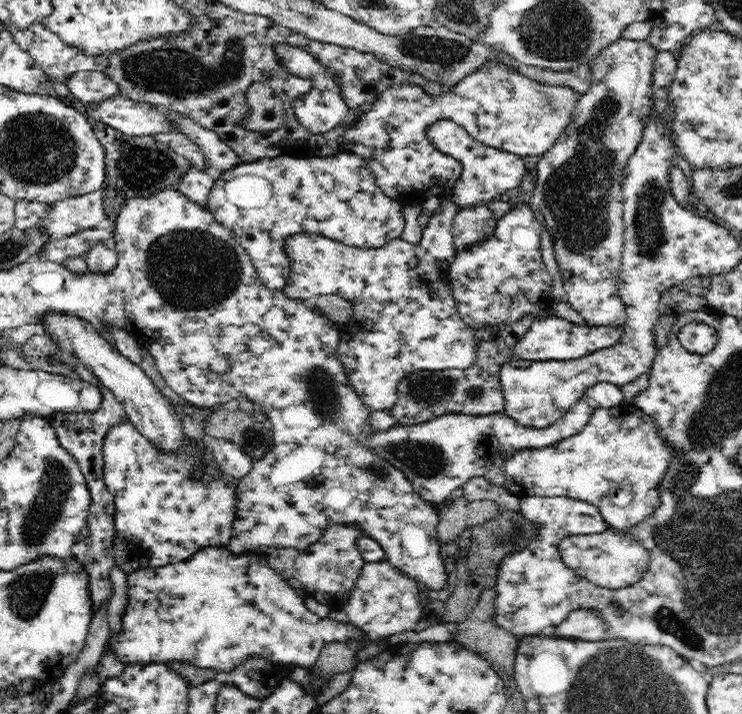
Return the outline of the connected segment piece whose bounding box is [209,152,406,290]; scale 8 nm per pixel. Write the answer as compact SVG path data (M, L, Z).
M341 152L330 158L320 157L264 157L254 162L246 162L230 172L217 176L218 180L210 195L209 212L214 221L239 242L239 245L252 259L261 284L264 287L282 290L288 272L288 259L282 251L282 240L294 232L322 233L332 240L364 248L382 248L391 240L401 239L406 218L403 207L394 199L386 196L375 184L374 176L368 164L362 158Z

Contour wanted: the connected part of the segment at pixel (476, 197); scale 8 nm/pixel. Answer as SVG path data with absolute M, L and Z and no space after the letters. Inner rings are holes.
M454 121L433 122L427 130L427 139L439 152L462 161L464 172L454 187L453 200L459 209L472 208L484 201L498 198L507 190L512 190L521 184L521 179L526 173L522 157L490 149L475 142L466 130Z

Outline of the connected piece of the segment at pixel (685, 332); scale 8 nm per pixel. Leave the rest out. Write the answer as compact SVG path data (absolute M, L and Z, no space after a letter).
M694 320L678 330L678 342L690 352L706 354L717 344L717 330Z

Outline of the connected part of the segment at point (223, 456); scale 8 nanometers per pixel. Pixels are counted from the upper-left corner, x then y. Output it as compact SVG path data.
M208 436L207 444L218 472L239 480L253 469L254 462L236 443Z

